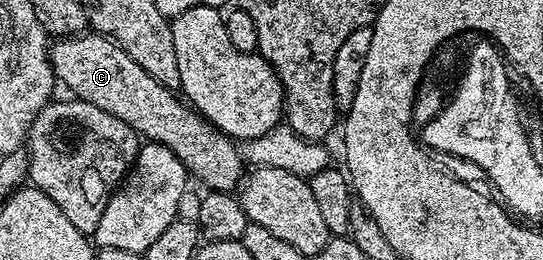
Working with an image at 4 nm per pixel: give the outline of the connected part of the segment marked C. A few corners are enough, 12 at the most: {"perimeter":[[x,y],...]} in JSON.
{"perimeter":[[100,34],[49,48],[53,75],[214,192],[243,152]]}

